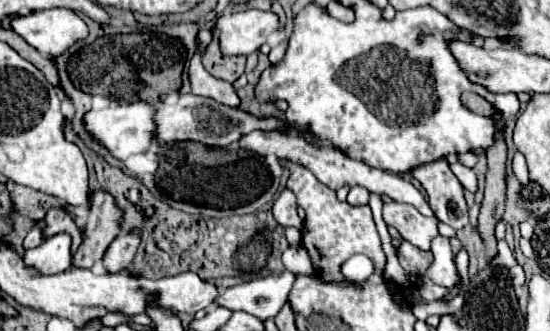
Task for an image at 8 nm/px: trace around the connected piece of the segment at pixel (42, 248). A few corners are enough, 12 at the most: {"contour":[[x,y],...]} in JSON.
{"contour":[[57,233],[25,253],[25,263],[63,273],[73,267],[71,235]]}

